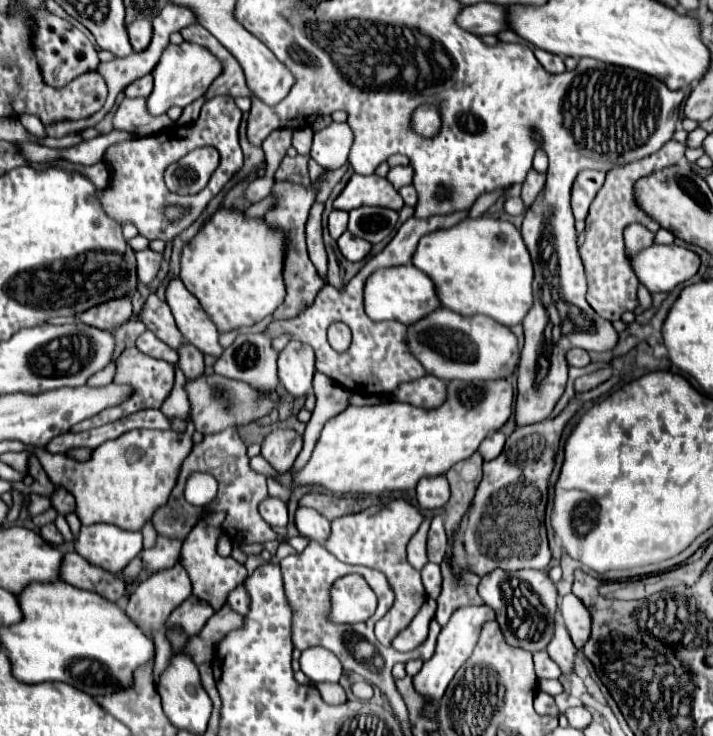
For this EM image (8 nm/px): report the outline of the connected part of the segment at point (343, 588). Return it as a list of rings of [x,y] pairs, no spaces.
[[[358,574],[344,576],[332,586],[332,612],[334,622],[366,622],[376,610],[376,594]]]

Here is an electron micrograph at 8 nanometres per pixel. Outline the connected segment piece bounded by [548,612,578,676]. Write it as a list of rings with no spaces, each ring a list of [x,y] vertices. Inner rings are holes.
[[[560,612],[556,614],[556,628],[554,628],[554,638],[552,642],[548,644],[548,654],[550,658],[560,666],[562,674],[568,676],[574,672],[574,658],[576,658],[576,648],[570,640],[570,634],[568,630],[564,628],[564,622],[562,622],[562,616]]]

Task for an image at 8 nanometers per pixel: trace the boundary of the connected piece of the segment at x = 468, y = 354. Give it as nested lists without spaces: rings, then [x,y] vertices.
[[[436,308],[418,324],[410,324],[406,344],[410,354],[416,356],[426,372],[440,380],[508,378],[520,360],[518,342],[510,328],[490,320],[488,316],[460,316],[448,308]]]

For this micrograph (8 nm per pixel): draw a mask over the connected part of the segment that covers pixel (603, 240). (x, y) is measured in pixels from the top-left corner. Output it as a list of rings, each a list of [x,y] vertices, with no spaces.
[[[670,140],[654,156],[650,156],[646,160],[636,160],[634,164],[626,164],[622,168],[612,168],[606,174],[606,182],[590,206],[590,212],[586,216],[584,242],[578,248],[582,264],[584,264],[584,272],[586,272],[586,282],[588,282],[586,300],[598,312],[598,316],[602,316],[610,322],[620,320],[624,312],[634,310],[638,306],[638,298],[636,298],[638,278],[634,276],[634,270],[630,270],[630,264],[628,264],[630,260],[628,260],[628,254],[624,248],[624,228],[634,222],[646,226],[650,232],[658,232],[658,228],[660,228],[652,218],[648,218],[636,206],[634,196],[632,196],[634,182],[640,180],[642,176],[652,174],[654,170],[662,170],[666,166],[678,164],[678,160],[682,156],[684,156],[684,146],[678,144],[676,140]]]

